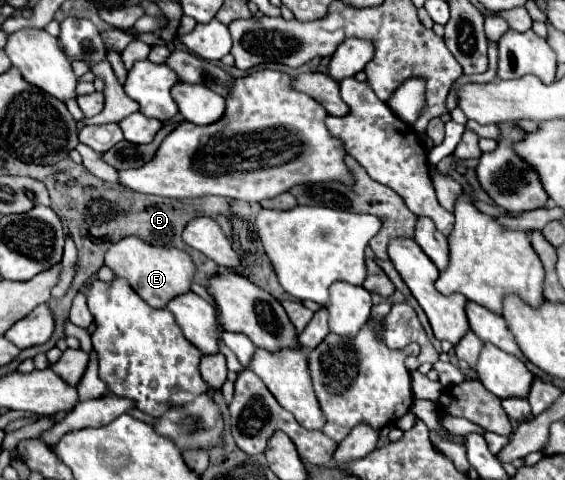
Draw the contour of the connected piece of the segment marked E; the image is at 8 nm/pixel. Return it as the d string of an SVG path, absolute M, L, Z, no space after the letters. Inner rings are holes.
M124 237L114 243L106 251L104 265L112 269L114 277L124 277L130 287L150 305L150 307L166 307L172 297L190 291L190 283L194 277L194 263L188 253L174 247L152 247L138 237Z

